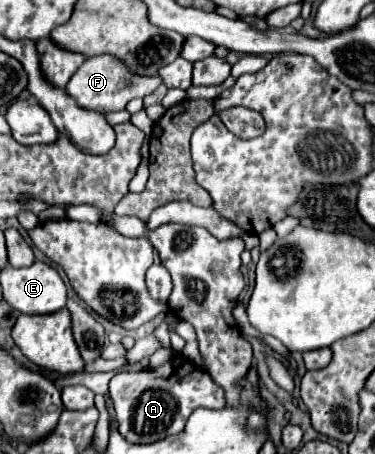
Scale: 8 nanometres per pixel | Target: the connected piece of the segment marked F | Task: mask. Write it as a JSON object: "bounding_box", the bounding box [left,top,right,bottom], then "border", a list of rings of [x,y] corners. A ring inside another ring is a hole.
{"bounding_box":[66,56,162,114],"border":[[[94,56],[94,58],[86,58],[84,64],[74,72],[70,82],[66,84],[66,92],[82,108],[94,110],[98,114],[108,114],[108,112],[124,110],[132,98],[144,98],[146,94],[154,92],[160,82],[162,82],[162,78],[158,78],[158,76],[142,78],[142,76],[130,74],[126,70],[126,66],[122,66],[122,62],[118,62],[114,56]]]}

